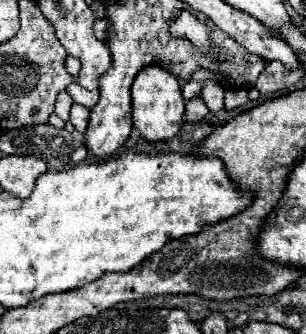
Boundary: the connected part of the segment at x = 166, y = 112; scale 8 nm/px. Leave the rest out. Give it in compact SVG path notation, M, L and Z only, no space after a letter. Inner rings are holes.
M145 67L131 87L131 99L133 99L133 127L141 133L141 137L149 143L169 141L173 139L181 125L183 125L183 113L185 113L185 101L181 97L181 87L177 77L169 73L163 67Z

